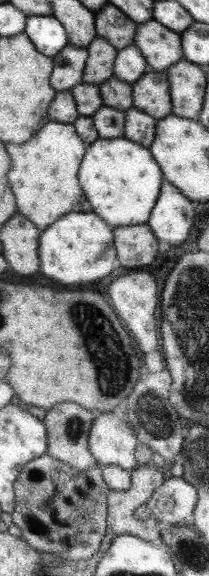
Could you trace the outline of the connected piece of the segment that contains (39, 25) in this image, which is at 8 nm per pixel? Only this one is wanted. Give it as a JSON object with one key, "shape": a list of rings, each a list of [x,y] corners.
{"shape":[[[28,16],[24,34],[34,43],[35,49],[53,58],[69,43],[62,23],[52,16]]]}

